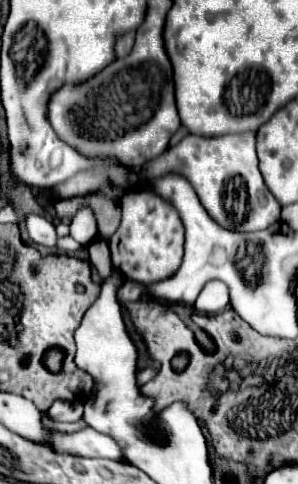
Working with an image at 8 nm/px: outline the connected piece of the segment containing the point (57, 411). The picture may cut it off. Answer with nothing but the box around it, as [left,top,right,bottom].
[47,400,83,422]

